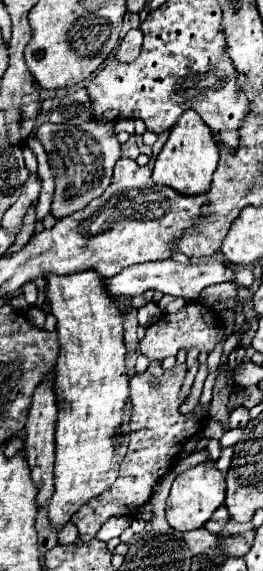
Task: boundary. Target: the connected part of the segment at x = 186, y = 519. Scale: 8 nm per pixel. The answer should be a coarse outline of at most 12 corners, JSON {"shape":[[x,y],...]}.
{"shape":[[214,464],[176,476],[166,520],[202,528],[224,504],[226,480]]}

